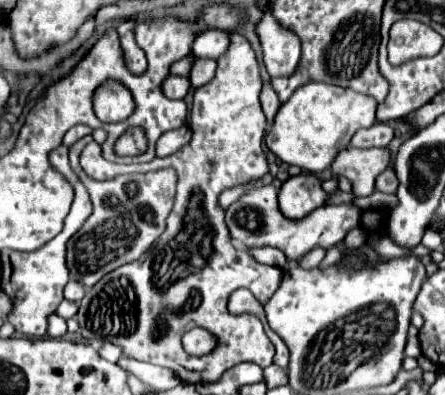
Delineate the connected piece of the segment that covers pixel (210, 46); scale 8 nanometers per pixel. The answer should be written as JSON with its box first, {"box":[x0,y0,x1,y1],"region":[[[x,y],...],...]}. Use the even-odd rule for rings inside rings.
{"box":[193,29,231,60],"region":[[[219,29],[207,30],[203,32],[203,36],[199,36],[199,40],[195,40],[193,54],[197,58],[219,60],[227,52],[229,44],[231,44],[231,40],[227,32]]]}

